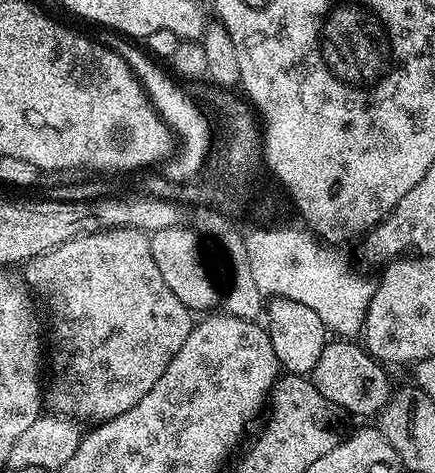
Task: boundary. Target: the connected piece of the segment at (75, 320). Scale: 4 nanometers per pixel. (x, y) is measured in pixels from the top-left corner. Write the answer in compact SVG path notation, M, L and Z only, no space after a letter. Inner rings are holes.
M113 227L107 231L72 237L61 243L56 249L29 260L24 267L24 278L26 286L40 300L45 318L48 320L48 371L51 371L54 376L48 379L44 387L45 406L51 412L79 421L91 419L89 422L94 425L120 417L120 413L128 413L128 409L132 409L132 405L136 405L136 401L140 401L140 397L144 397L144 393L148 393L148 389L152 389L152 385L156 385L156 381L160 381L164 369L168 369L172 357L176 357L176 353L180 353L180 345L184 345L188 333L196 322L190 308L182 304L180 297L176 297L176 293L172 293L172 289L168 289L164 276L161 275L160 268L156 265L156 257L152 257L150 235L135 227Z

